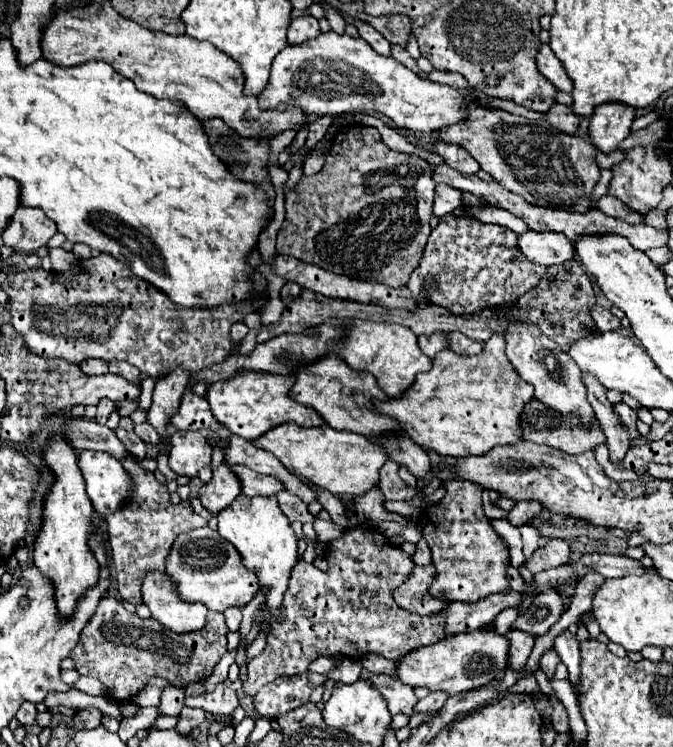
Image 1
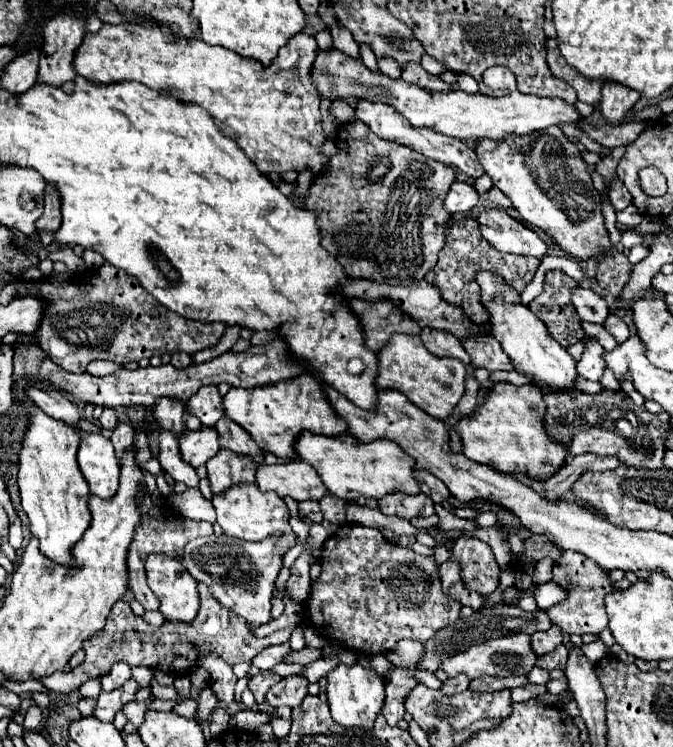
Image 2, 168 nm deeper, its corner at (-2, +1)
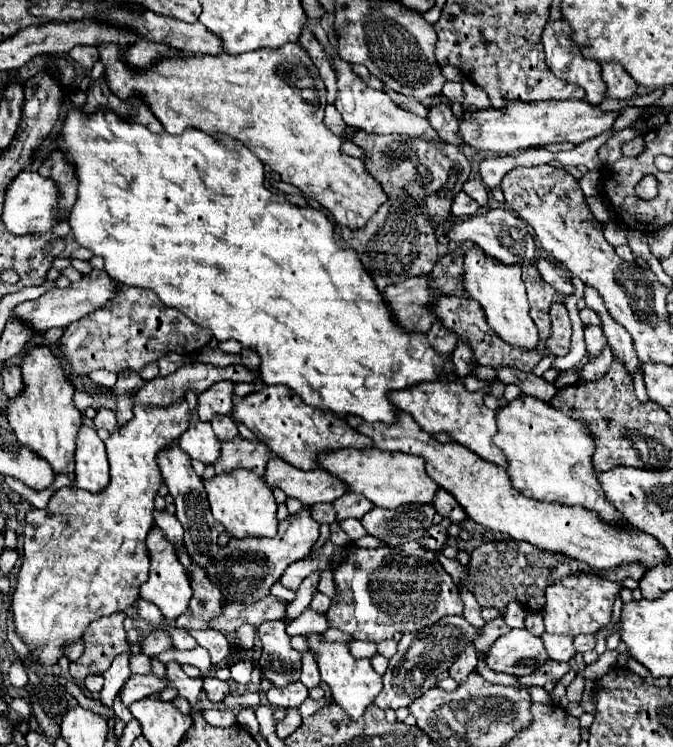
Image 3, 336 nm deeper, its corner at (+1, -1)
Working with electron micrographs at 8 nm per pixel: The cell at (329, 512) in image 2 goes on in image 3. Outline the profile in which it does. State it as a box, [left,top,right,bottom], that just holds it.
[332,493,374,521]

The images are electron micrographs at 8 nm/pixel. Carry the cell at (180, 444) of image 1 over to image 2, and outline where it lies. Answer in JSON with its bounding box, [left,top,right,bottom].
[179,427,219,467]

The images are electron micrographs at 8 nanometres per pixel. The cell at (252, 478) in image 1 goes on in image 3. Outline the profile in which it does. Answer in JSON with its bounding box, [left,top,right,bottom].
[264,455,346,505]

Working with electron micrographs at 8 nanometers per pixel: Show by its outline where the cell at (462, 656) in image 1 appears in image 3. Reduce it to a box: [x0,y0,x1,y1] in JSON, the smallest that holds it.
[484,629,548,677]

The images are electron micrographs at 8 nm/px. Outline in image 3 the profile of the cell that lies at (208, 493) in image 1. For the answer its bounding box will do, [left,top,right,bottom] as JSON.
[214,439,270,475]

